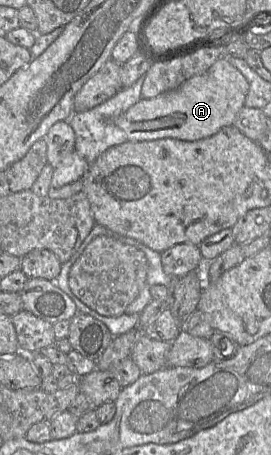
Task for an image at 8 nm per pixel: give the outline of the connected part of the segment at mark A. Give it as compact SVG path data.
M219 58L206 72L194 76L180 87L150 99L141 98L114 119L128 141L142 142L173 138L187 142L206 139L222 128L232 126L245 106L249 83L226 58Z

